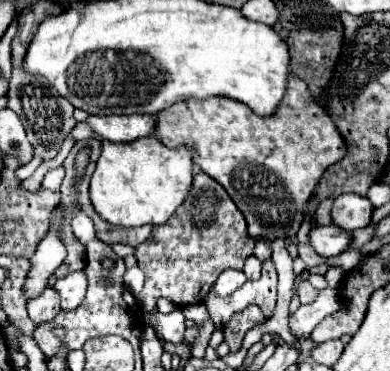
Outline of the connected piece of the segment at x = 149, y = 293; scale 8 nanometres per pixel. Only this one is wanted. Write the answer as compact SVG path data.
M208 174L194 176L190 196L166 224L154 226L146 242L136 246L136 260L146 276L144 288L138 294L138 306L142 312L152 312L158 298L168 298L178 306L200 304L214 286L216 278L226 268L242 270L246 258L254 250L246 230L246 220L226 190Z

